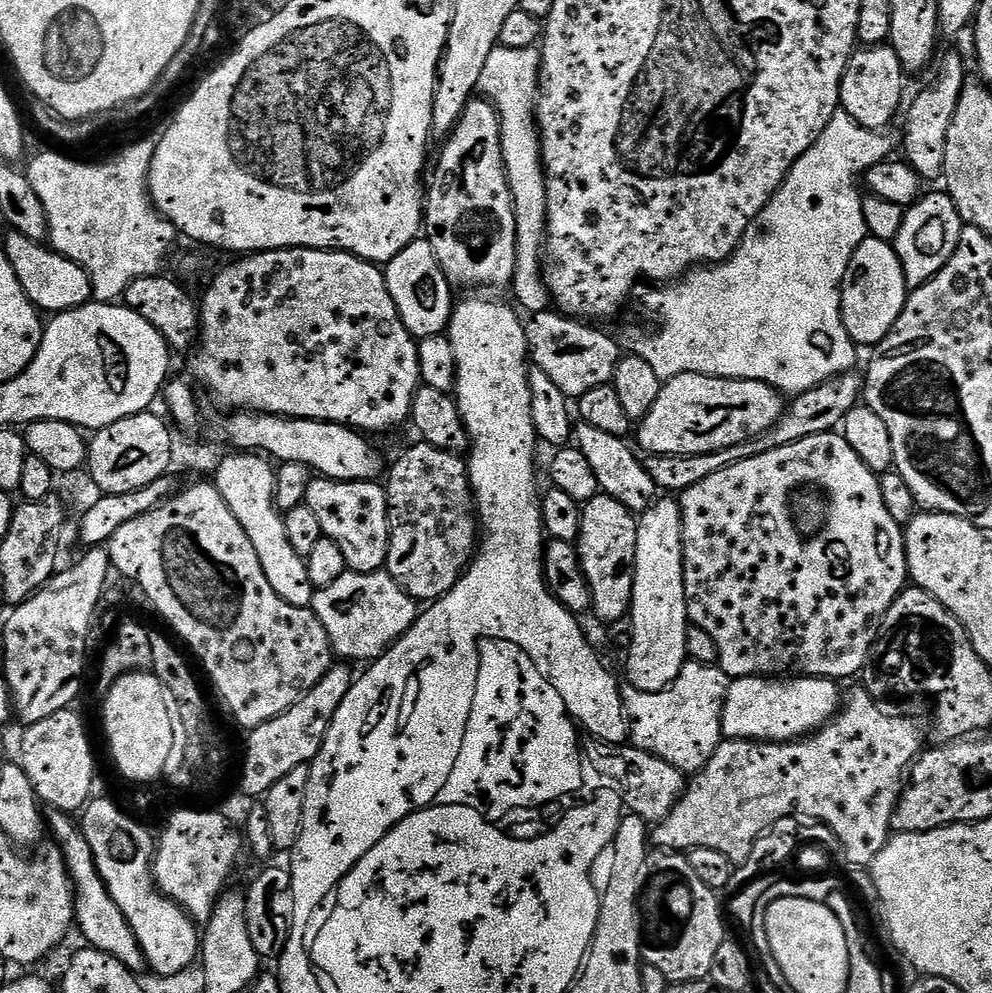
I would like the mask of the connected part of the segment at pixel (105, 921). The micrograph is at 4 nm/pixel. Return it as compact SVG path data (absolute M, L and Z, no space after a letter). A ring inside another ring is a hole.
M55 810L49 811L46 816L47 831L56 847L60 849L60 853L64 855L64 861L68 867L68 877L72 879L76 905L75 927L84 935L84 943L87 947L102 950L102 954L110 954L110 958L118 958L118 962L122 962L122 966L126 966L131 972L143 973L146 965L142 946L138 942L130 922L126 922L126 914L122 914L122 910L118 910L118 902L114 902L114 898L110 898L108 888L98 874L96 859L90 850L90 842L86 842L83 827L77 821L75 824L72 820L75 819L69 813Z

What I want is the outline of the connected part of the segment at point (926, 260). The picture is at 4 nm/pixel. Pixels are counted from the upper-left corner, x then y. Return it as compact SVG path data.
M947 191L932 192L921 195L915 204L905 211L902 230L898 230L894 247L902 262L904 277L909 289L915 290L930 282L950 262L954 250L960 241L962 230L966 227L960 219L954 202Z

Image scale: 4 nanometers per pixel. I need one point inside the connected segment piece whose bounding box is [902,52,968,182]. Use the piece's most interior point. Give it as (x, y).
(927, 121)

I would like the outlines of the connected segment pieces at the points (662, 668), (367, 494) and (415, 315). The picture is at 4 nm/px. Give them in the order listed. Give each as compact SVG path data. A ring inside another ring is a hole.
M657 499L644 512L639 513L636 521L636 564L632 567L630 619L634 626L634 634L630 646L626 649L626 656L628 656L627 683L643 692L661 692L672 687L688 660L686 634L690 627L686 590L684 589L682 518L679 503L675 499Z
M312 478L304 495L322 522L324 535L342 550L342 558L354 572L378 572L388 563L388 493L378 485L366 480Z
M426 238L413 240L410 246L406 246L406 250L388 261L383 274L390 298L394 298L394 306L410 335L417 338L438 336L447 329L454 307L454 288L445 278L438 258Z

